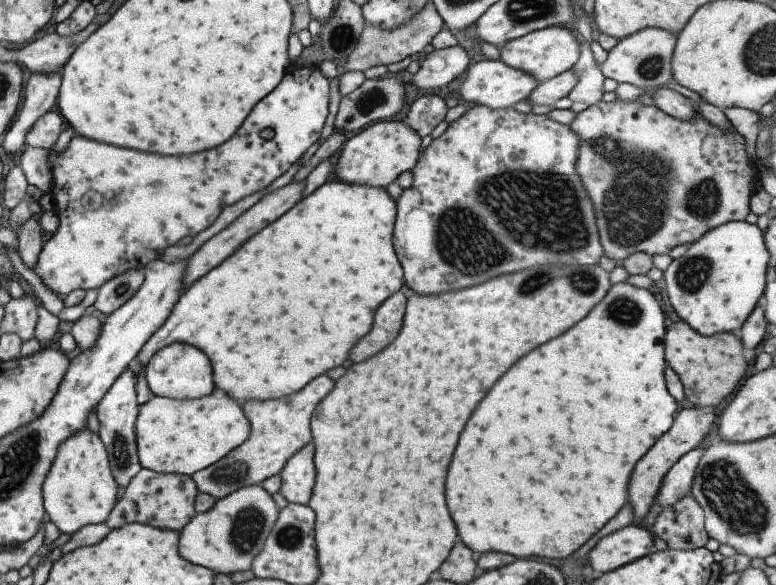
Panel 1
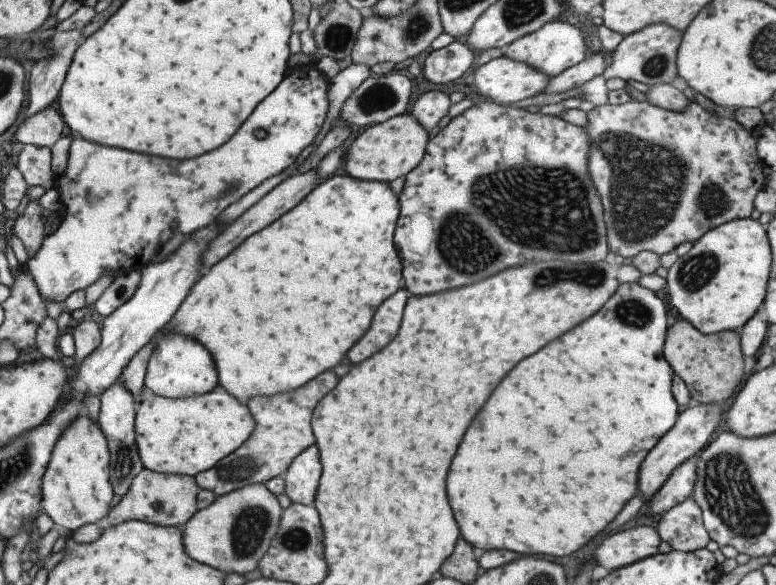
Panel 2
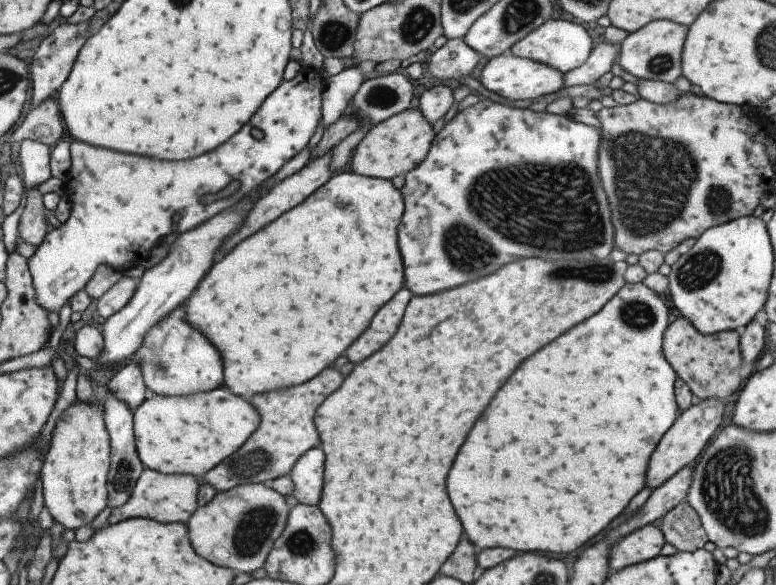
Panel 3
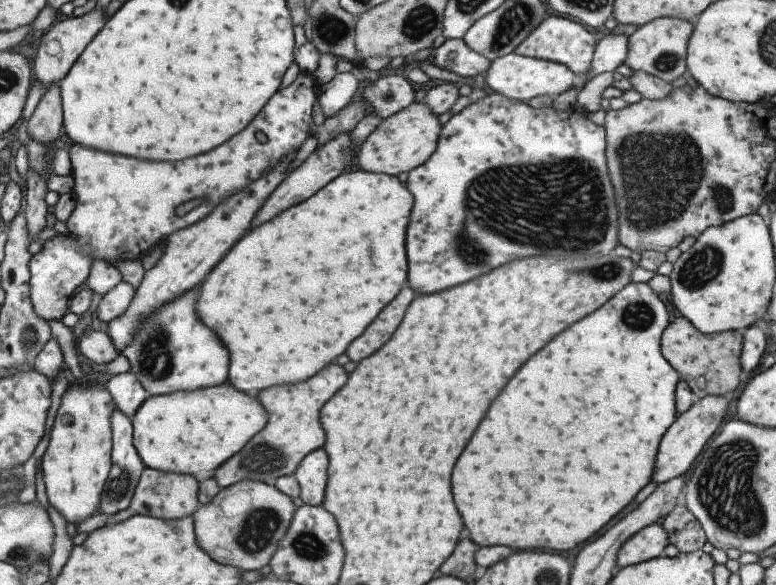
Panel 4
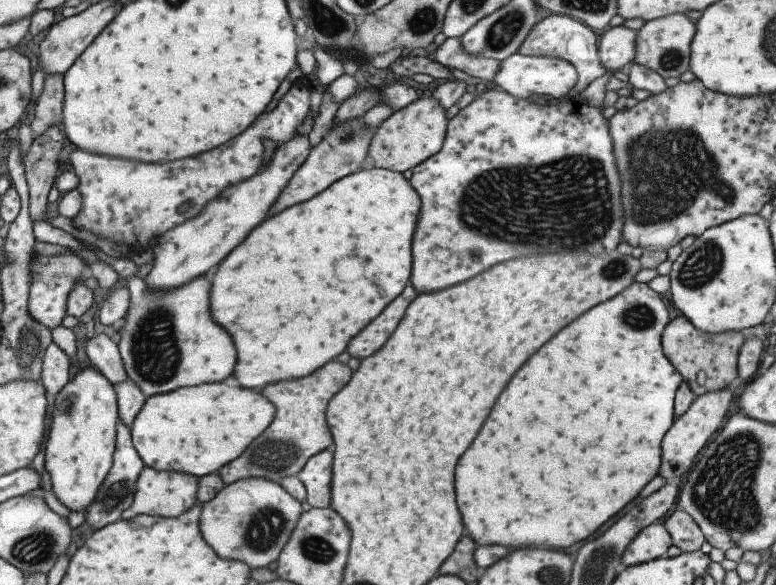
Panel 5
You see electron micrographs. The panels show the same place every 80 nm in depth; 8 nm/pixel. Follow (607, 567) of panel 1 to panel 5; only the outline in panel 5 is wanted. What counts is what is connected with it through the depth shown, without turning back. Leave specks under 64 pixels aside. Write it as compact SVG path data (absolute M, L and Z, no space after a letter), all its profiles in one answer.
M659 522L648 524L625 547L621 562L626 566L638 565L661 556L672 545L669 533Z

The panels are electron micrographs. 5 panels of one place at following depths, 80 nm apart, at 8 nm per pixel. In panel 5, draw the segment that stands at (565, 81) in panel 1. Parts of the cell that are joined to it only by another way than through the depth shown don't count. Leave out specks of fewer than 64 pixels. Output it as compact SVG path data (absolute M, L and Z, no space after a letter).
M617 25L601 34L597 56L606 71L620 70L634 60L636 31Z

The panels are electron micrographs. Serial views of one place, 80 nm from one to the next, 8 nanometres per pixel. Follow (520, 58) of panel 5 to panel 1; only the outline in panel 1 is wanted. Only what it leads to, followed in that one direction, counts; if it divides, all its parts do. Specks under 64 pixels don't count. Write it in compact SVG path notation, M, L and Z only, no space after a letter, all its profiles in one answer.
M501 59L480 60L467 68L467 77L460 85L460 97L477 105L485 105L489 108L504 109L513 107L517 102L527 100L529 93L539 84L538 80L525 71L507 66Z

